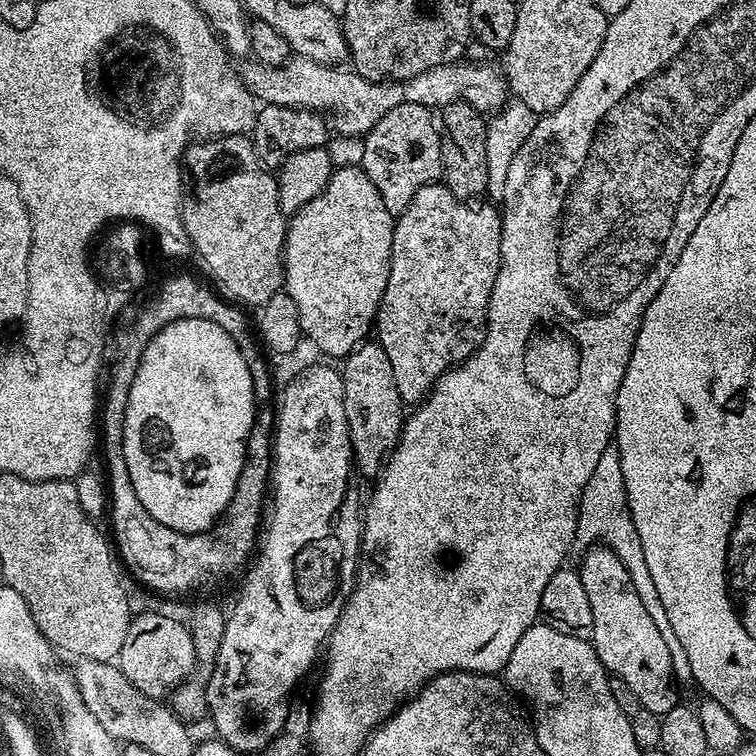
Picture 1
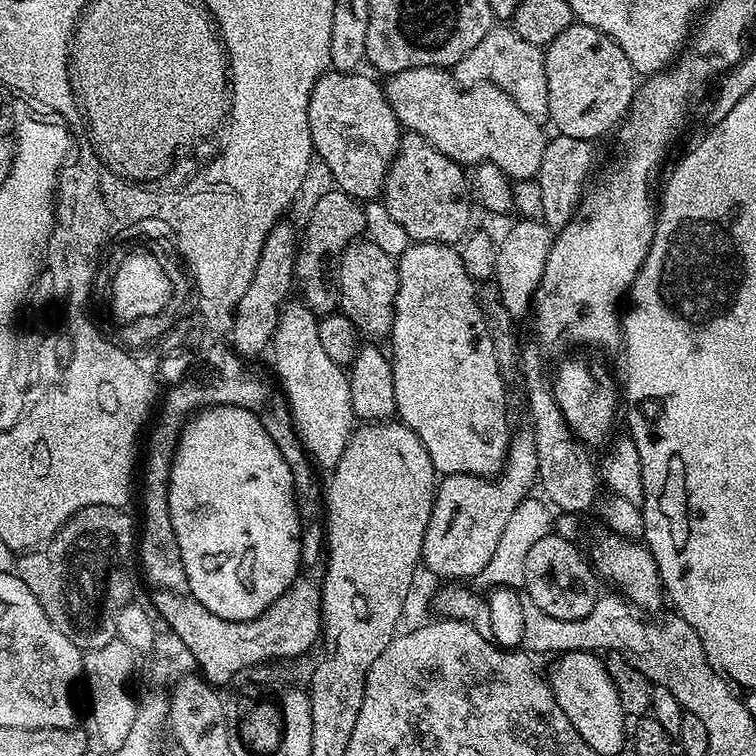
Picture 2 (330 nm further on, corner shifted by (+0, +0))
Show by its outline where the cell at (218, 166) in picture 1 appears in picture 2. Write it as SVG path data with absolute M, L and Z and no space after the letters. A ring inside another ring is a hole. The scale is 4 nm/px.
M331 190L316 200L312 213L308 216L308 225L298 240L296 253L295 283L302 295L303 303L317 314L337 311L340 303L340 255L353 240L365 235L364 227L368 224L368 216L364 213L365 205L353 196L347 196L339 190Z

